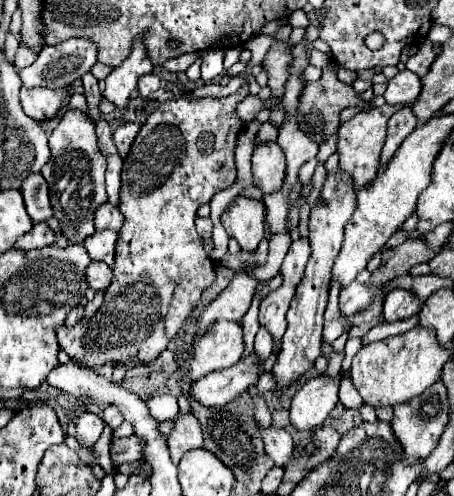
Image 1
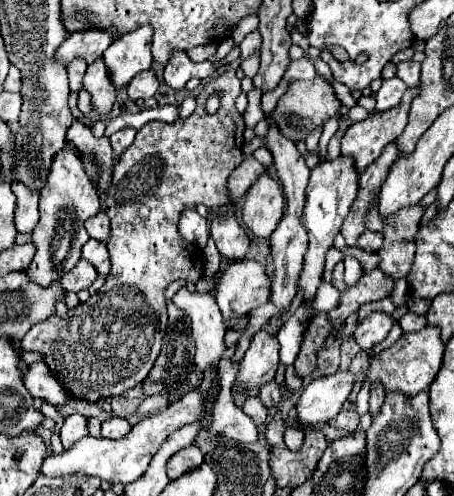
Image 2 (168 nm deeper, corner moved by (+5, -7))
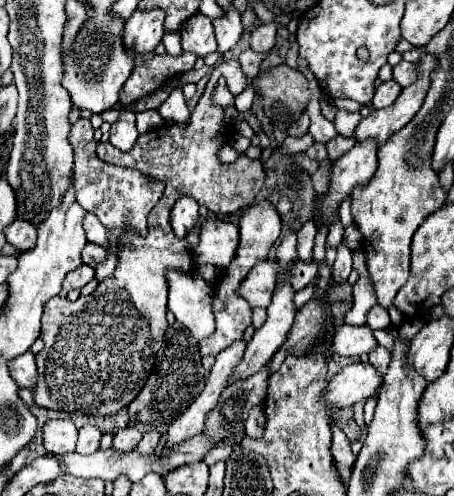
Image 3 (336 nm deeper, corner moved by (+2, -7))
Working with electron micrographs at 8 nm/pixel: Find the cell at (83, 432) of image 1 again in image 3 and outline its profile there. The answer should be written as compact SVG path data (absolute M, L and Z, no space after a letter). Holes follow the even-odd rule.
M52 419L44 425L44 447L48 453L64 455L76 449L78 427L70 419Z

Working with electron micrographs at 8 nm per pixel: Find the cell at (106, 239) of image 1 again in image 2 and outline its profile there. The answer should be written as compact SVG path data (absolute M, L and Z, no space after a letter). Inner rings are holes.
M89 239L85 245L83 245L83 259L87 259L99 275L109 275L109 269L111 269L111 263L109 263L109 253L107 253L107 247L105 243L99 243L95 239Z

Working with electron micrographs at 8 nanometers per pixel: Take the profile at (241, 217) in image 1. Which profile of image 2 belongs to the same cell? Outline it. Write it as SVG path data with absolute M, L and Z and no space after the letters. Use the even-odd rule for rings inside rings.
M233 215L213 219L209 229L211 229L211 237L223 257L227 257L229 261L245 259L251 239L247 235L247 229Z

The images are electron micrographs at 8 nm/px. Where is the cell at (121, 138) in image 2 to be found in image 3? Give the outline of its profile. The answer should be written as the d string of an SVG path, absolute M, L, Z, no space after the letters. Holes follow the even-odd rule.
M122 109L122 115L116 123L112 123L110 129L110 143L118 147L120 151L130 151L138 139L138 129L134 123L134 113L128 109Z

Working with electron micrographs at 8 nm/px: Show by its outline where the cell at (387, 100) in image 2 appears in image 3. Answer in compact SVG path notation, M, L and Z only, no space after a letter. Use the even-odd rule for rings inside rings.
M386 81L386 83L382 83L382 85L376 89L374 99L372 99L372 105L374 105L376 109L390 107L390 105L398 99L400 91L402 91L402 87L400 87L396 81Z

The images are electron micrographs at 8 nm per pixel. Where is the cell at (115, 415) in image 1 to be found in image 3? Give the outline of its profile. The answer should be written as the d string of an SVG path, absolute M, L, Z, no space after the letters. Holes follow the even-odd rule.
M122 427L114 431L114 449L118 451L132 451L138 445L138 439L142 439L142 433L136 427Z

